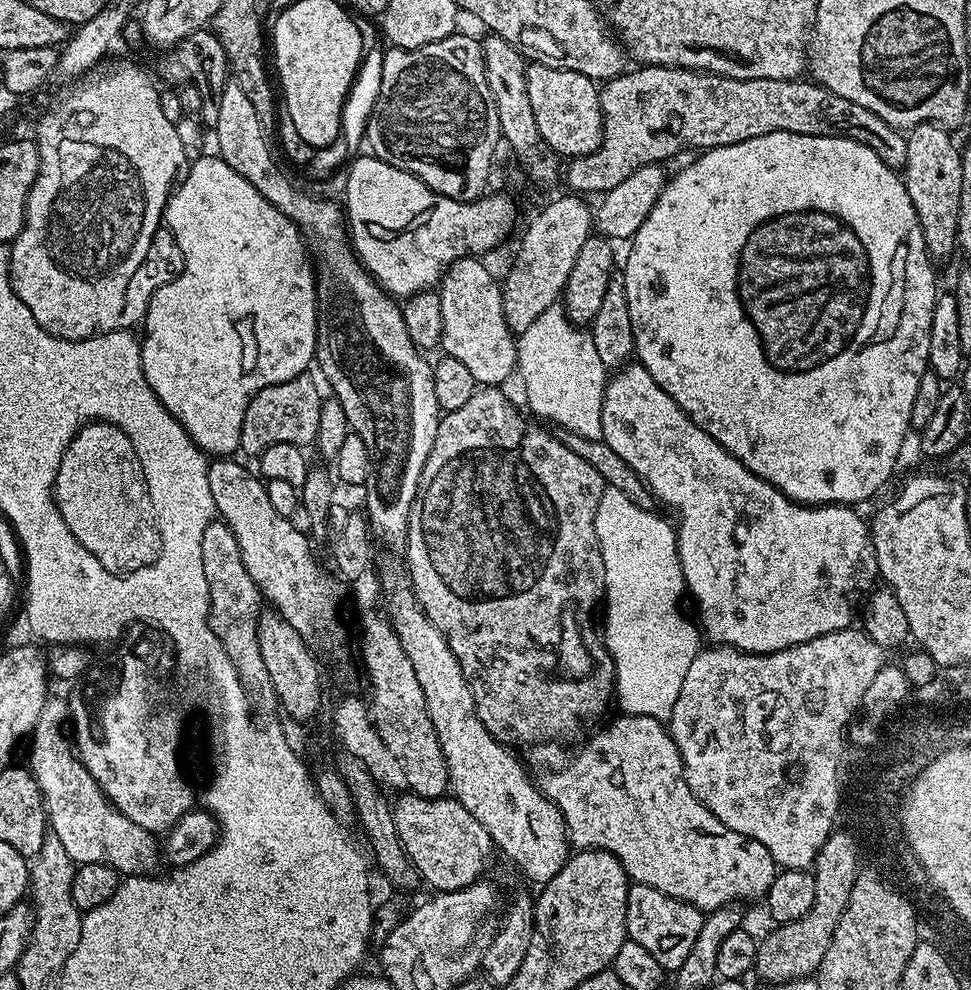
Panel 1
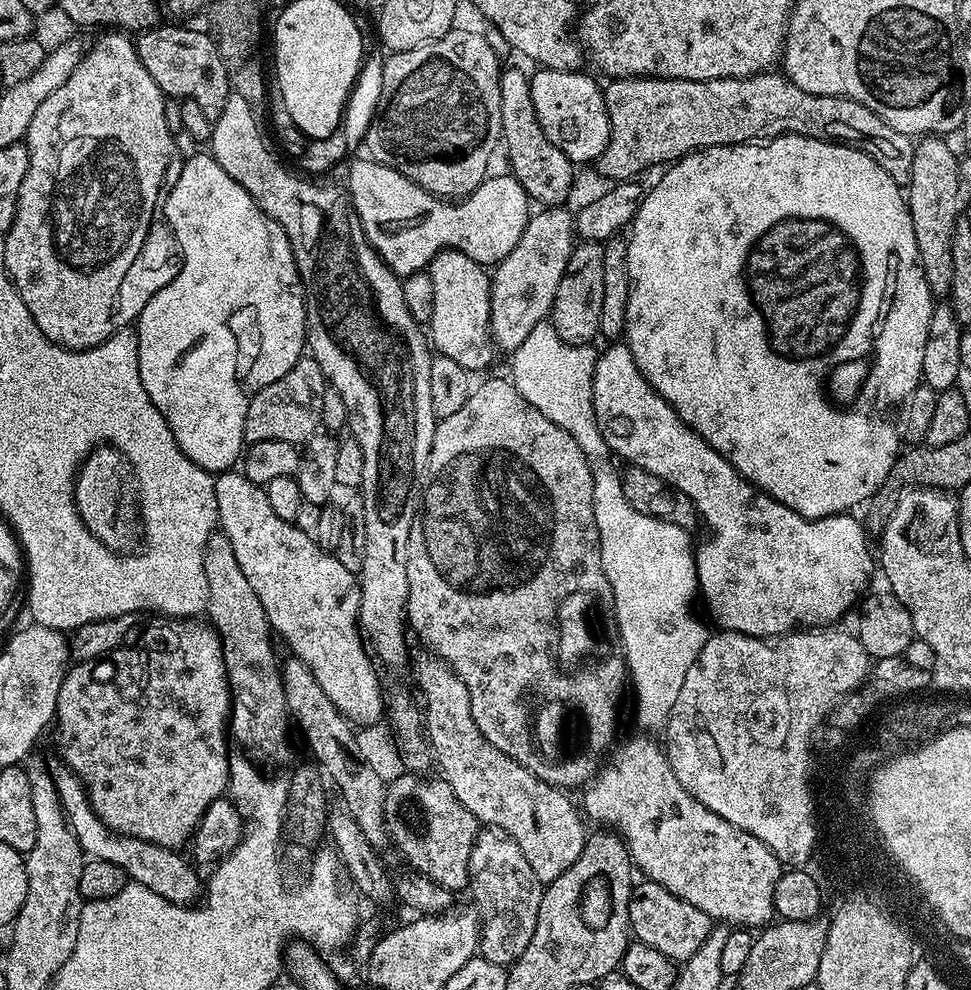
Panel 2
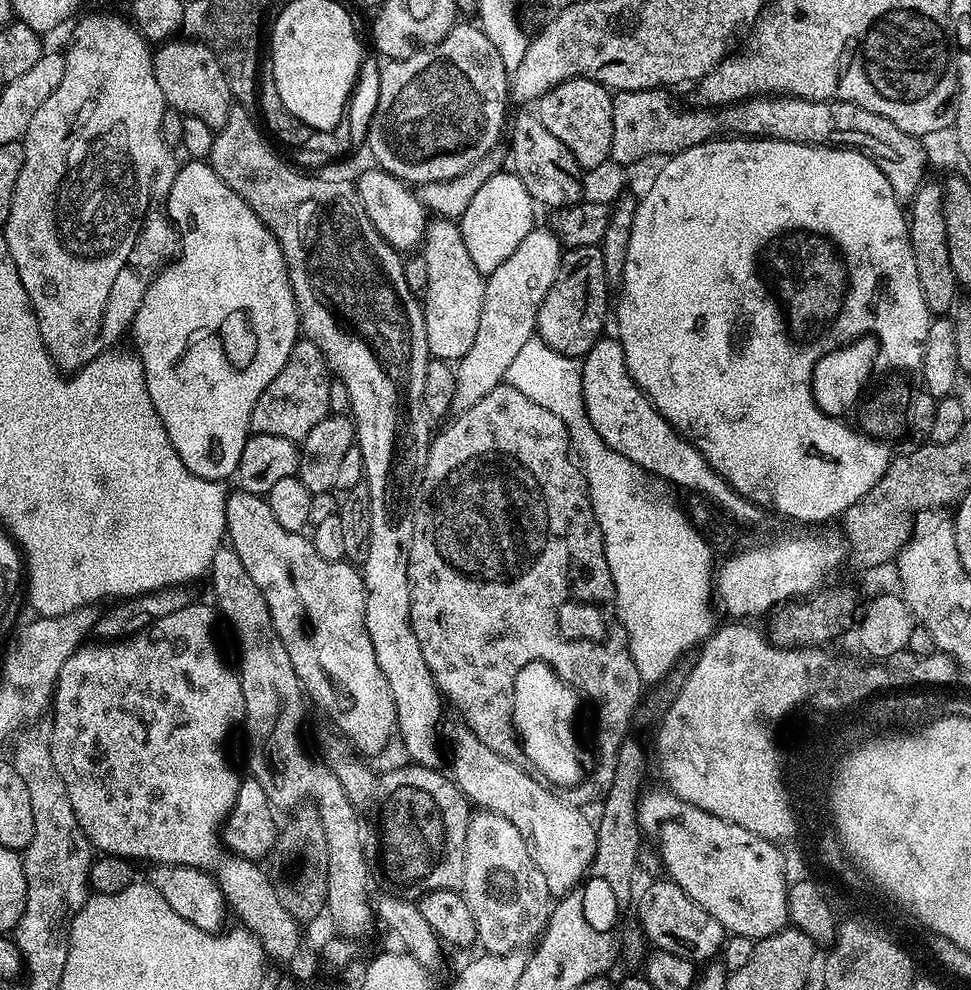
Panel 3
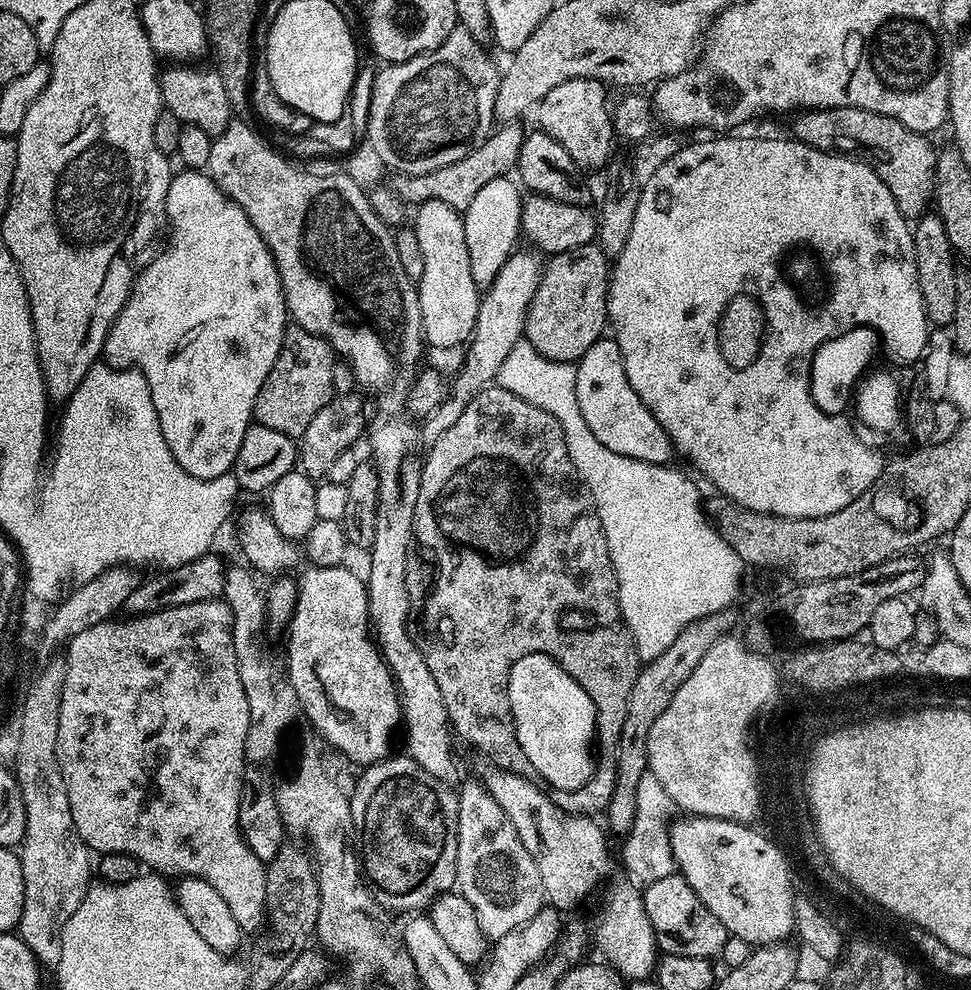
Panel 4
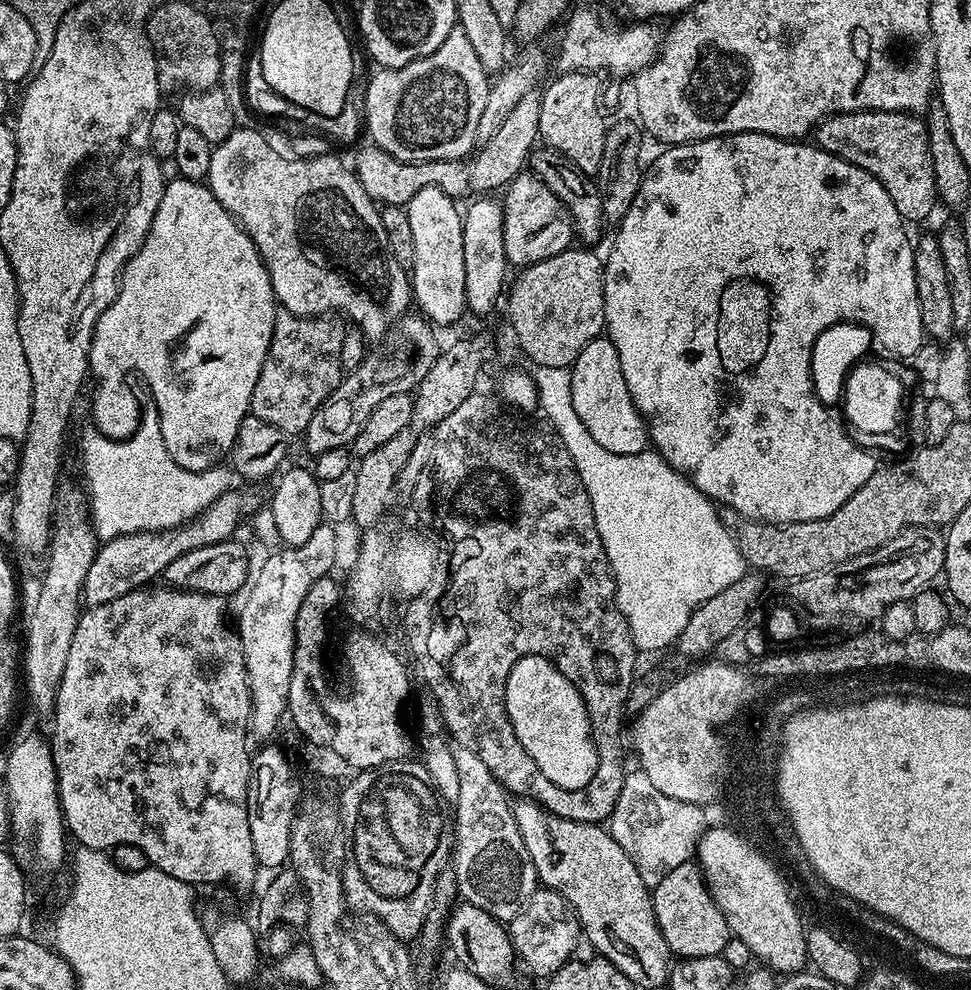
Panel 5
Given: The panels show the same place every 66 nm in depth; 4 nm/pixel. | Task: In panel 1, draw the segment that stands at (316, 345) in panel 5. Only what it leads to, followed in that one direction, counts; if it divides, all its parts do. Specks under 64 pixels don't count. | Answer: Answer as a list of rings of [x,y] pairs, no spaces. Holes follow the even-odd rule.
[[[308,374],[295,376],[290,378],[290,382],[266,386],[266,390],[258,393],[250,406],[246,406],[239,429],[241,453],[256,458],[270,446],[278,446],[278,442],[308,446],[315,441],[322,395],[319,386],[310,377]]]

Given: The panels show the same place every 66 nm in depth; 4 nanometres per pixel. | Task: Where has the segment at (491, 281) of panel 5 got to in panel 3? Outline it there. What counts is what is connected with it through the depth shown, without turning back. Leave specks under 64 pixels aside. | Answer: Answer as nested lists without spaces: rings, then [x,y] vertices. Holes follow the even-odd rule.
[[[501,170],[482,182],[478,194],[474,194],[470,206],[466,206],[466,214],[462,214],[458,221],[462,242],[466,250],[470,250],[470,258],[474,258],[474,266],[478,266],[481,276],[487,278],[498,269],[518,249],[526,234],[530,234],[534,227],[532,207],[532,195],[526,186],[522,186],[515,172]]]

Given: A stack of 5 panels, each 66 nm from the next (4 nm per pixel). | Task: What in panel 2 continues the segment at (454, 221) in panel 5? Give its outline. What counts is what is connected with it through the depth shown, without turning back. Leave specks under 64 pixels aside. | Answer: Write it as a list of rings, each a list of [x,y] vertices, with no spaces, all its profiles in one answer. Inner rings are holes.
[[[445,248],[427,265],[434,282],[434,314],[430,321],[430,344],[443,358],[454,358],[463,368],[479,374],[492,360],[494,343],[489,335],[491,322],[491,279],[485,265],[474,262],[456,248]]]

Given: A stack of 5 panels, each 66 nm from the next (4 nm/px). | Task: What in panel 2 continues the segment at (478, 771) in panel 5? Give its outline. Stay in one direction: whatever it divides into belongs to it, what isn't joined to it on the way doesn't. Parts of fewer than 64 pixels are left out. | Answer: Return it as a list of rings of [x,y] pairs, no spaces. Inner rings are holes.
[[[480,830],[470,850],[468,888],[480,921],[479,955],[494,964],[515,964],[526,946],[530,946],[530,938],[534,938],[538,906],[542,906],[545,889],[530,862],[526,862],[526,854],[522,854],[518,842],[499,830]]]

